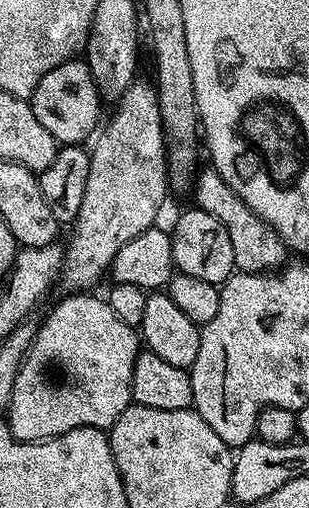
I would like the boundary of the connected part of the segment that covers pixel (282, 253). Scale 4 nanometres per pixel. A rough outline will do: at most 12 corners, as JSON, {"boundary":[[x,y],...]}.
{"boundary":[[214,170],[194,203],[229,230],[238,271],[275,272],[289,249]]}

